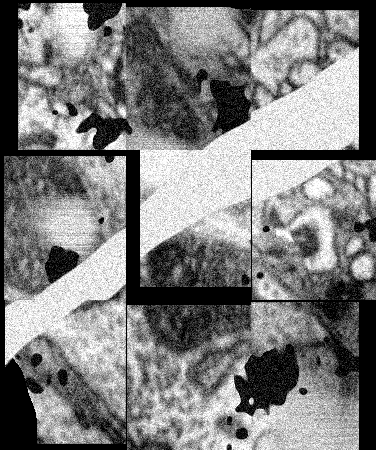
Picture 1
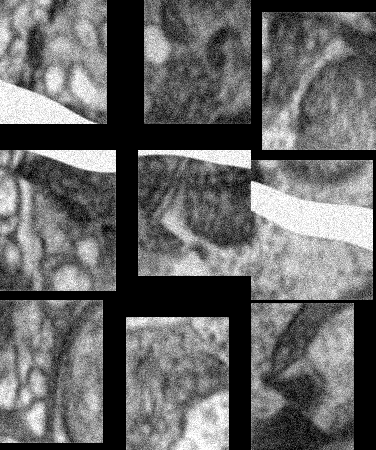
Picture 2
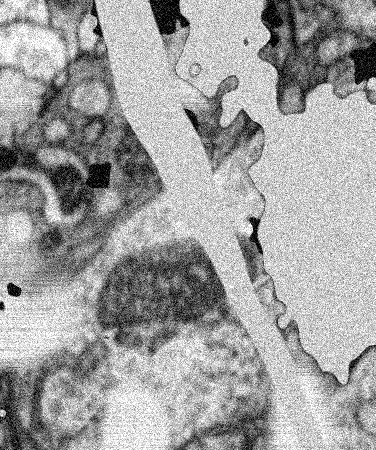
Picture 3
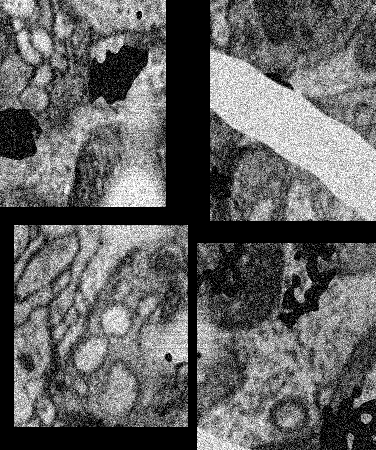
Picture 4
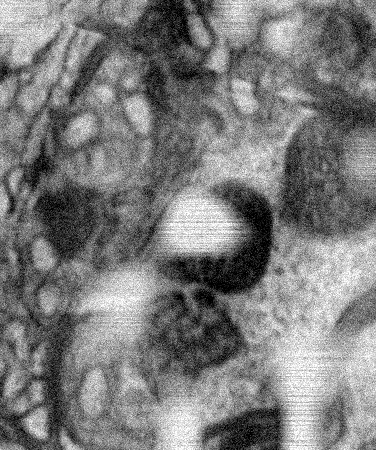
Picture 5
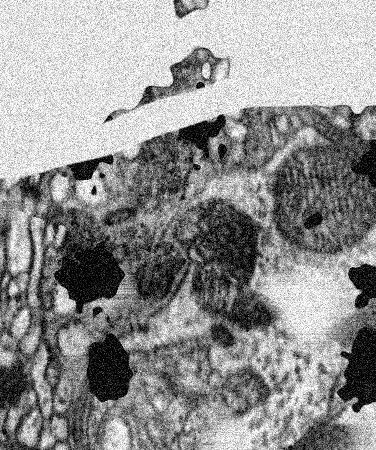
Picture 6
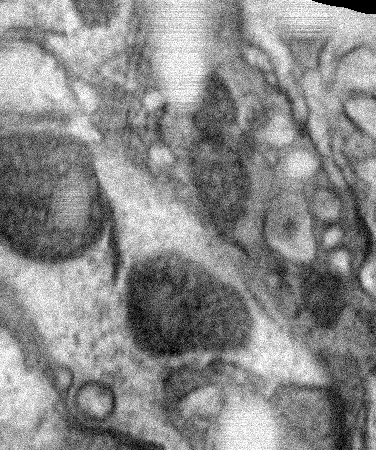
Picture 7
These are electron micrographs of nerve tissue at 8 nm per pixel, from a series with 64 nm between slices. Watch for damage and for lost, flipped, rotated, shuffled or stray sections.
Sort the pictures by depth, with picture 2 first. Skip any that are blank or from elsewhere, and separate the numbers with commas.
2, 6, 5, 4, 7, 1, 3

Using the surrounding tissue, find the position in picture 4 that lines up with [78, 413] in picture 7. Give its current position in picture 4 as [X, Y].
[304, 429]

